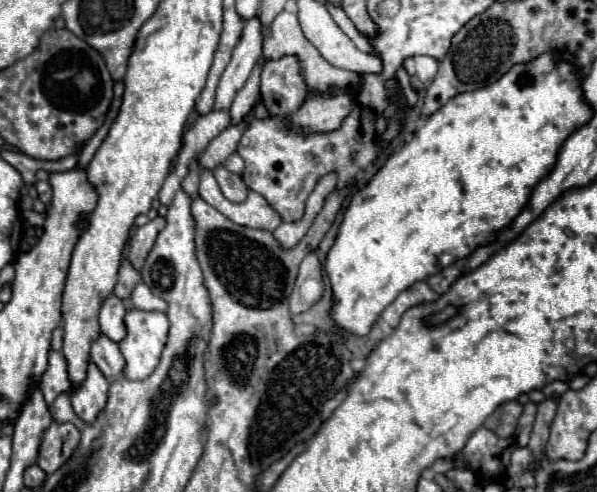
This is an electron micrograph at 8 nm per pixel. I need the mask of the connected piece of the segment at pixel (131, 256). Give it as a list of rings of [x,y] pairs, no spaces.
[[[157,216],[149,224],[137,228],[135,236],[129,242],[129,252],[127,252],[127,260],[133,264],[135,270],[141,270],[143,268],[143,262],[145,262],[149,250],[153,248],[155,238],[157,238],[157,234],[161,232],[163,226],[165,226],[165,220],[161,216]]]

